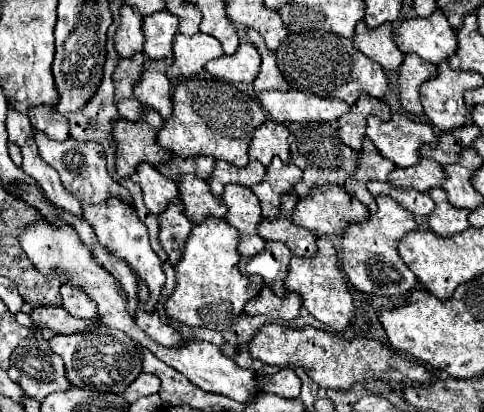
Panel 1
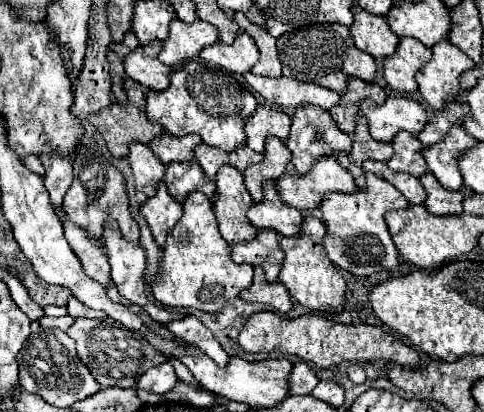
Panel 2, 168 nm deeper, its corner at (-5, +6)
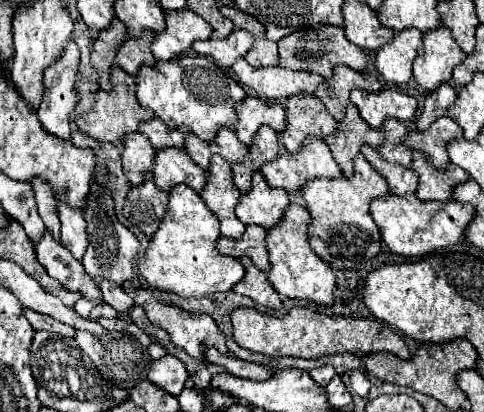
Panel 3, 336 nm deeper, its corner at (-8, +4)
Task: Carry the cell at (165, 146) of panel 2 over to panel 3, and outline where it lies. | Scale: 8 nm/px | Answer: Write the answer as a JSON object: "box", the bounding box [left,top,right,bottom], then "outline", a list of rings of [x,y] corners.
{"box":[140,118,188,150],"outline":[[[158,118],[142,122],[140,124],[140,132],[152,142],[154,150],[164,150],[164,148],[184,148],[184,138],[188,136],[188,128],[176,128],[170,130],[164,122],[160,122]]]}

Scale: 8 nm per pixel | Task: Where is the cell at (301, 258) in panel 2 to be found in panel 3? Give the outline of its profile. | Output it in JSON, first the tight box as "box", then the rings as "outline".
{"box":[266,204,336,302],"outline":[[[290,204],[284,212],[284,222],[268,230],[266,244],[268,244],[270,264],[272,264],[268,272],[268,280],[278,294],[286,294],[288,298],[298,298],[308,302],[334,302],[336,276],[330,270],[330,266],[310,248],[308,224],[310,224],[308,210],[304,206]]]}

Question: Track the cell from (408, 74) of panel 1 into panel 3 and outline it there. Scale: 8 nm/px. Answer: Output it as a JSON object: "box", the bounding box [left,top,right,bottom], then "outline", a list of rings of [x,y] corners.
{"box":[376,28,422,84],"outline":[[[408,28],[394,34],[394,40],[388,46],[382,46],[376,52],[378,72],[386,82],[406,84],[412,78],[412,62],[414,54],[422,46],[422,32],[416,28]]]}

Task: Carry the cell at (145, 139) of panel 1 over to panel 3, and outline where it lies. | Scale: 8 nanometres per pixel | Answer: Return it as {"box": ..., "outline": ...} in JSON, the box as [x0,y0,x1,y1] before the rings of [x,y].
{"box":[76,66,154,144],"outline":[[[112,66],[110,74],[112,74],[112,92],[108,94],[104,90],[98,90],[98,94],[96,94],[96,106],[90,112],[78,116],[76,124],[78,124],[78,128],[84,134],[88,134],[88,136],[92,136],[96,140],[120,144],[126,134],[138,132],[140,130],[138,128],[140,122],[152,120],[154,114],[138,104],[138,98],[136,98],[136,80],[130,74],[126,74],[120,66]]]}

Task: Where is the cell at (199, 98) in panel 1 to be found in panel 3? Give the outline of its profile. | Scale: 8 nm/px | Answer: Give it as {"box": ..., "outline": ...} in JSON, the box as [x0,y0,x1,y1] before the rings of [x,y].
{"box":[136,56,246,142],"outline":[[[180,56],[170,62],[158,62],[156,66],[142,66],[136,96],[140,106],[150,108],[168,128],[188,126],[200,140],[212,142],[220,128],[236,126],[238,118],[234,106],[244,102],[246,92],[212,60],[204,56]]]}

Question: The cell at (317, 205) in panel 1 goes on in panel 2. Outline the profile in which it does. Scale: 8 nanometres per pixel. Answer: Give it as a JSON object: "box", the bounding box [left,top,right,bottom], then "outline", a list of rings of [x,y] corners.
{"box":[277,156,355,210],"outline":[[[321,156],[307,174],[283,174],[277,178],[277,194],[297,210],[315,210],[325,192],[355,192],[353,176],[333,156]]]}

